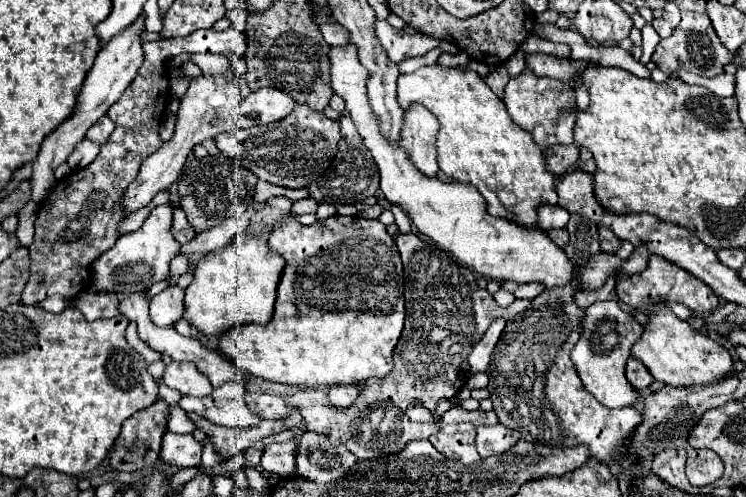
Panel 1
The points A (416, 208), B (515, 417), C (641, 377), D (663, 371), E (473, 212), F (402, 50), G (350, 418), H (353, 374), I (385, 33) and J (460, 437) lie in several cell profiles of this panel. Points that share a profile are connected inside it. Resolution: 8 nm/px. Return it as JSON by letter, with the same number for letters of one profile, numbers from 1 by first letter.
{"A":1,"B":2,"C":3,"D":4,"E":1,"F":5,"G":6,"H":7,"I":5,"J":8}

